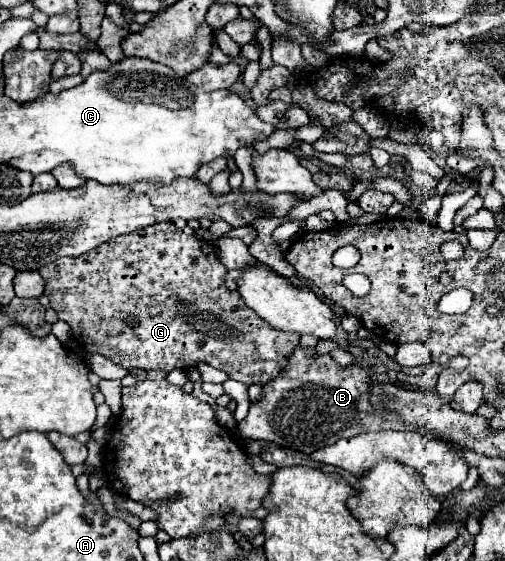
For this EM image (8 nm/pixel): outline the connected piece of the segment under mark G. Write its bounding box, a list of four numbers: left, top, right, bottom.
[40,223,300,385]

